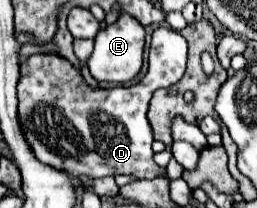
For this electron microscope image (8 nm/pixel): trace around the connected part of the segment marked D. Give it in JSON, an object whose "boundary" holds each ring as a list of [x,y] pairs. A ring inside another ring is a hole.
{"boundary":[[[158,27],[152,35],[150,57],[148,57],[148,75],[130,87],[114,87],[92,91],[82,75],[64,59],[52,55],[32,55],[20,65],[20,81],[18,81],[18,117],[24,129],[28,143],[32,145],[34,155],[56,169],[64,169],[74,177],[90,175],[90,177],[116,177],[116,175],[132,175],[134,179],[154,179],[160,175],[160,167],[154,161],[152,151],[152,127],[146,119],[148,101],[152,93],[160,87],[174,85],[186,69],[186,39],[172,29]]]}

